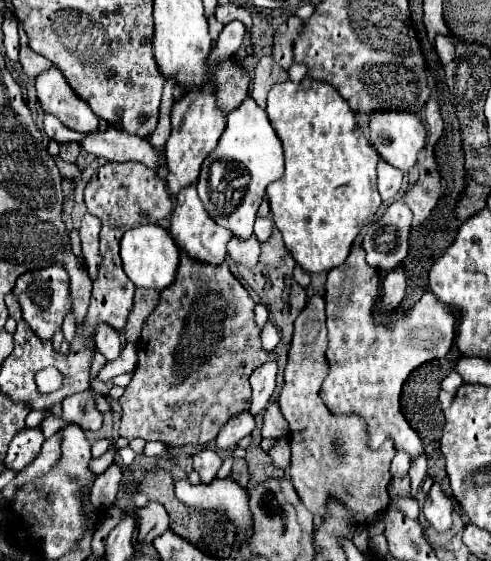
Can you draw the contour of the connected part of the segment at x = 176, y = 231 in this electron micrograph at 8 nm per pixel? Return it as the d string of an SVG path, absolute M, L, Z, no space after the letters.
M189 185L185 187L179 195L177 195L177 205L173 209L173 215L171 215L171 227L169 227L173 239L193 257L193 259L199 259L203 263L223 263L225 261L225 253L227 253L227 243L229 239L233 237L231 231L219 227L209 215L207 211L203 209L203 203L201 199L197 197L197 189L195 185Z

